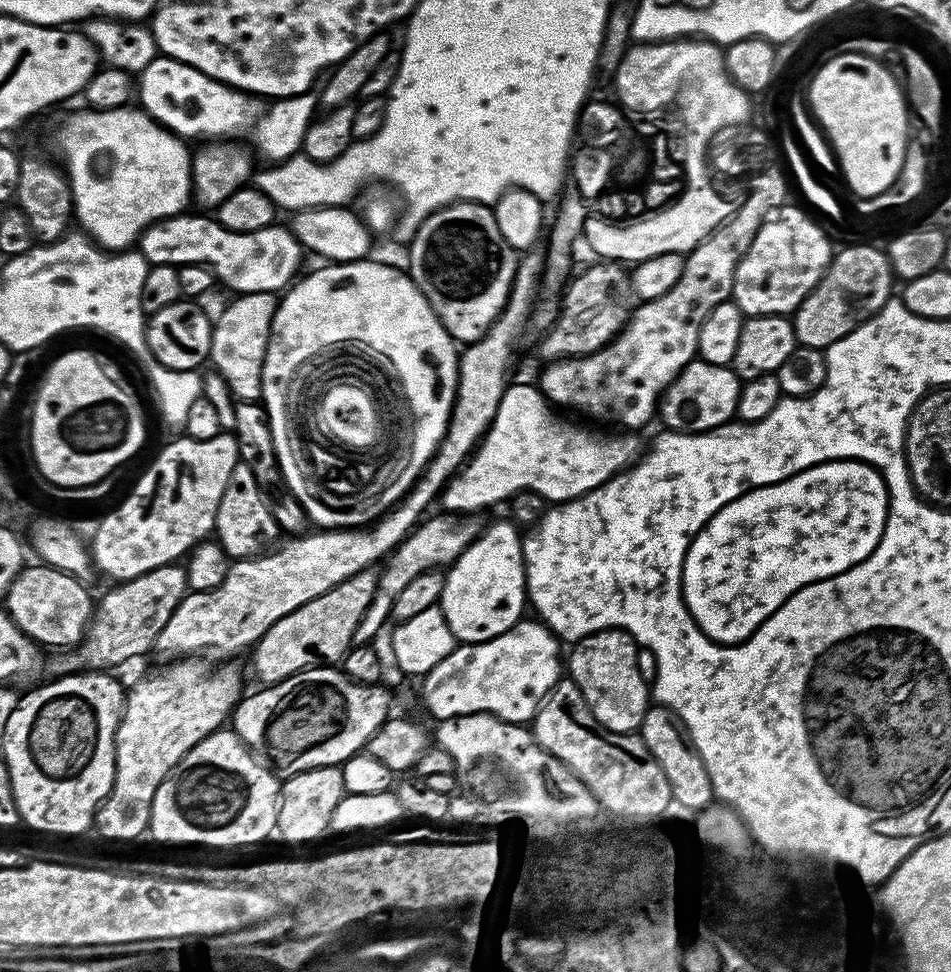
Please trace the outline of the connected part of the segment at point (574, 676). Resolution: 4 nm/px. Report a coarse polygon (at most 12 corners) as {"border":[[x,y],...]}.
{"border":[[635,638],[571,645],[566,668],[603,728],[635,733],[650,702]]}

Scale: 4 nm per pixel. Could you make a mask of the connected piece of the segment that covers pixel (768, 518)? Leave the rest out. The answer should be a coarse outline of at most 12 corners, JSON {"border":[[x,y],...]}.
{"border":[[828,460],[690,542],[684,605],[748,639],[878,546],[883,475]]}

